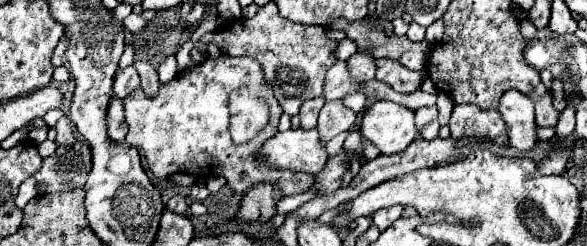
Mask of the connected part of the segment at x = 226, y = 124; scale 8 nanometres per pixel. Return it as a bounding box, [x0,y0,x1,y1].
[123,55,313,197]

